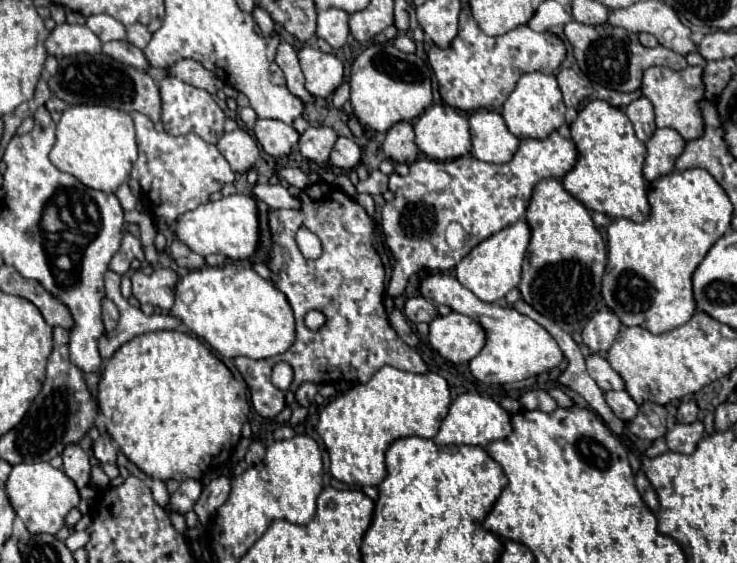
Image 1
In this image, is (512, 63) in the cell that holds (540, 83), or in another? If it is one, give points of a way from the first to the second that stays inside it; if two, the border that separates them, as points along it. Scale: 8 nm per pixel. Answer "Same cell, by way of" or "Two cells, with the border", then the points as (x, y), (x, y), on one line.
Two cells, with the border (500, 112), (504, 102), (514, 91), (518, 80), (524, 74), (542, 72), (542, 74), (555, 75)

